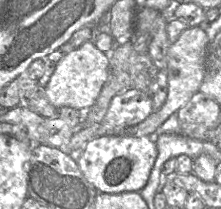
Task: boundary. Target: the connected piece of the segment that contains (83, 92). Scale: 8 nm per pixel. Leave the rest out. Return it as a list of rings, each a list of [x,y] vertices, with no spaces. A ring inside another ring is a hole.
[[[89,40],[63,57],[55,65],[45,92],[50,103],[56,107],[72,107],[77,110],[88,109],[95,104],[108,76],[109,59]]]

